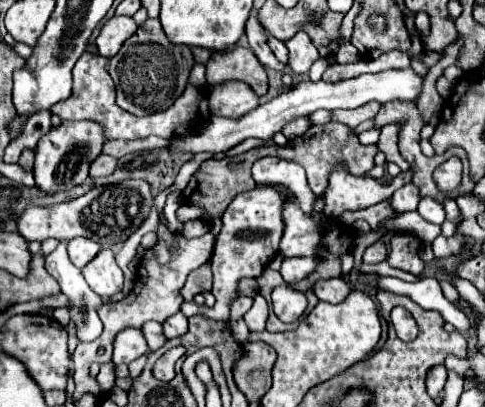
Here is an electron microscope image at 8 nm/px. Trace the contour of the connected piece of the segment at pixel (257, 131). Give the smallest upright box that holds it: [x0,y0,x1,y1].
[169,68,423,154]

